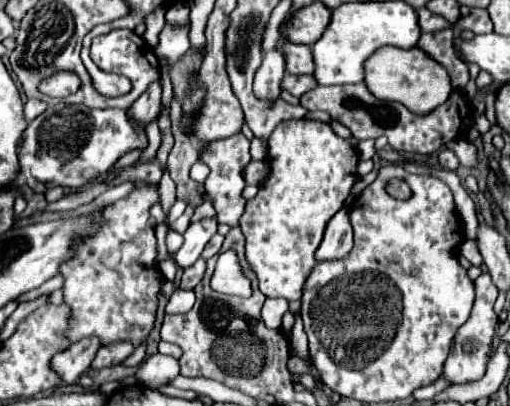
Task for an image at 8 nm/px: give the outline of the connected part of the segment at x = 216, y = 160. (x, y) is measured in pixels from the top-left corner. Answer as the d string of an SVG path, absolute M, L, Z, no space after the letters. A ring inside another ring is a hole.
M243 134L231 136L229 140L219 140L219 142L209 142L207 148L203 150L203 162L211 168L211 174L207 176L203 188L213 200L213 206L217 210L217 218L221 224L227 224L231 228L239 226L239 218L245 208L245 200L241 200L241 192L245 188L245 182L241 178L241 170L249 164L249 140Z

